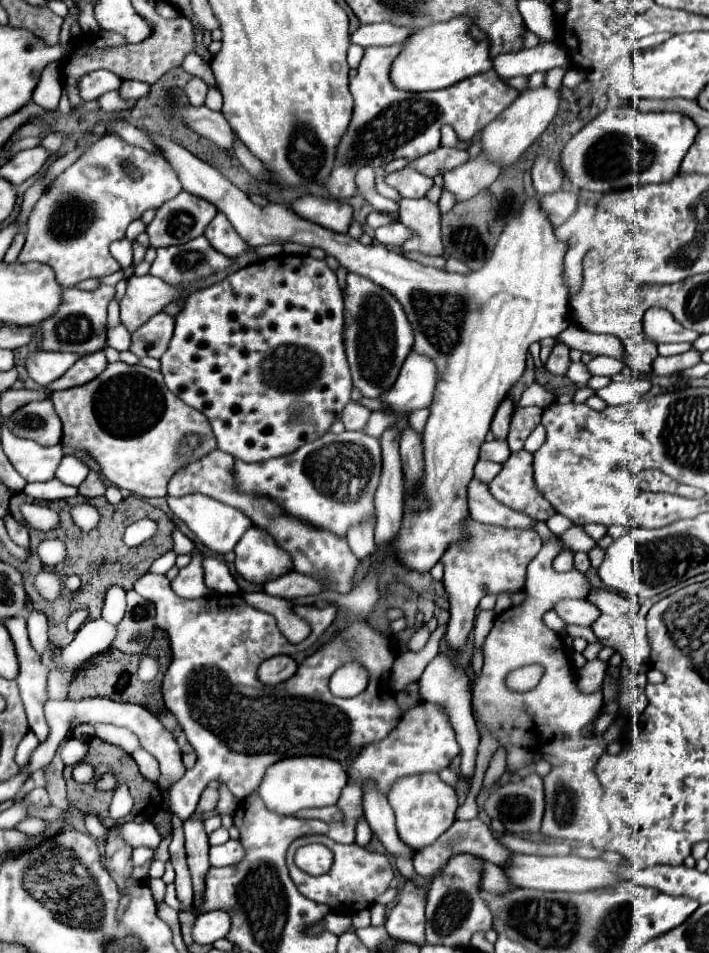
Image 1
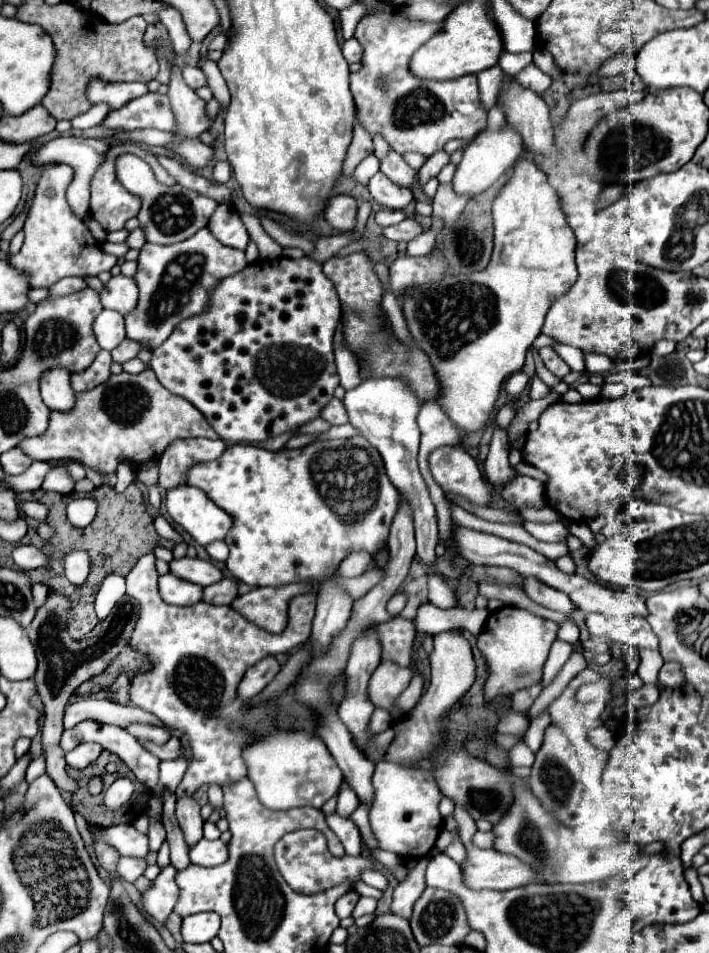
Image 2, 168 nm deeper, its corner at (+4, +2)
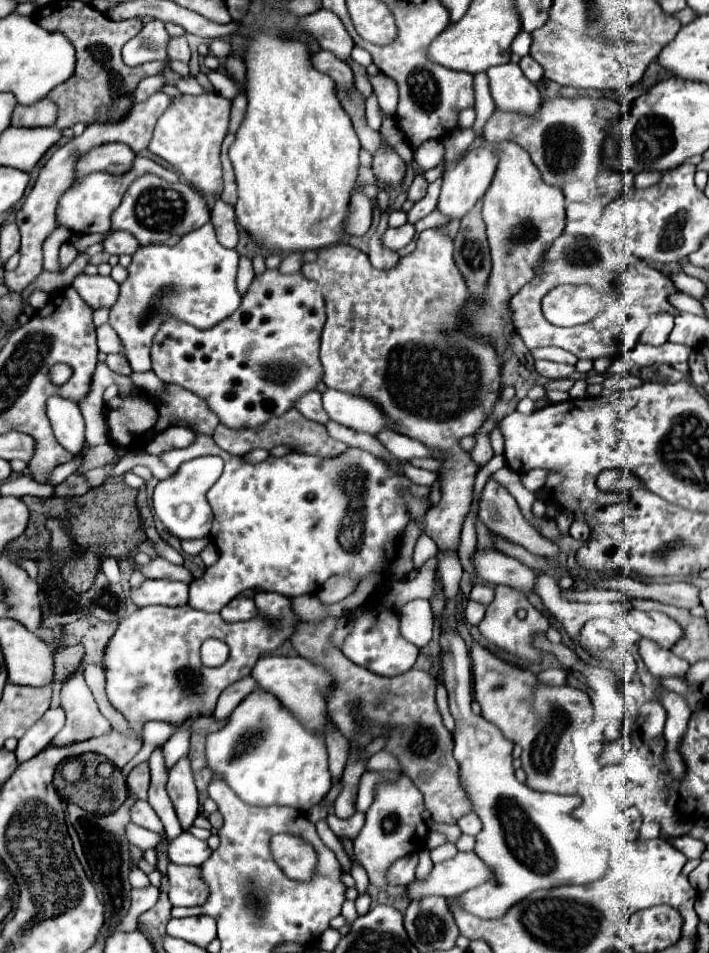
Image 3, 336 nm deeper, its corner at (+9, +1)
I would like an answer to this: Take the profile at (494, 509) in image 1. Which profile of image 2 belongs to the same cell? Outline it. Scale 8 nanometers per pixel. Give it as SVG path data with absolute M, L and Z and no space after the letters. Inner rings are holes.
M442 446L430 454L430 470L434 480L444 492L454 492L466 496L470 502L488 506L492 498L488 484L476 464L476 460L462 448Z

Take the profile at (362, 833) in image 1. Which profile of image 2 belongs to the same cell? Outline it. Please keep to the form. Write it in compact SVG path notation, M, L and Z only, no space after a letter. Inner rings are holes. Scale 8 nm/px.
M344 782L340 792L338 792L338 808L336 808L336 814L348 818L354 810L356 810L356 804L360 804L356 792L352 792L352 788L348 788L348 784Z

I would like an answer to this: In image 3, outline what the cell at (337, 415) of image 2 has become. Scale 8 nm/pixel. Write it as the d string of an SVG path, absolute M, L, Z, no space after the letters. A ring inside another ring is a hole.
M311 391L307 395L303 395L303 399L299 399L299 403L295 405L307 419L311 421L317 421L317 423L329 423L329 415L327 411L323 409L323 403L321 403L321 393L319 391Z

